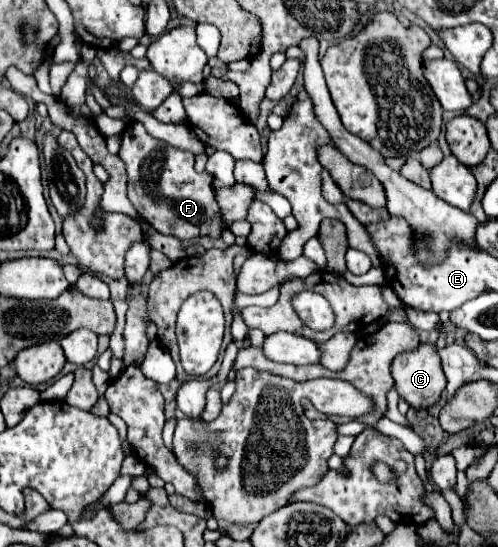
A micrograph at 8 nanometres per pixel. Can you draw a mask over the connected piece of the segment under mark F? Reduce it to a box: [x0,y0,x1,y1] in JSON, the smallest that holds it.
[119,122,223,240]

